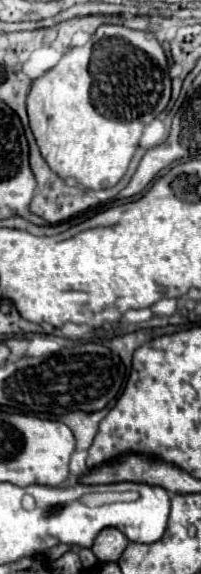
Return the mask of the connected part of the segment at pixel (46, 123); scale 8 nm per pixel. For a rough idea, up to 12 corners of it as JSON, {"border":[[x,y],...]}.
{"border":[[98,26],[32,82],[52,172],[128,170],[170,102],[158,40]]}

